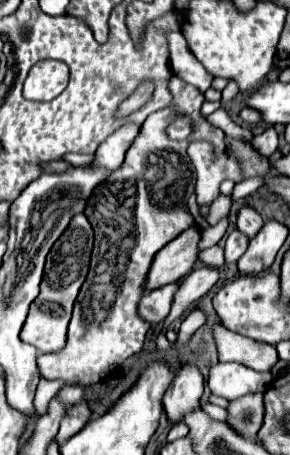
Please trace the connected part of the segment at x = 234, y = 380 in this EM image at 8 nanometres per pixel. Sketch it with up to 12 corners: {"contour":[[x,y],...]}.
{"contour":[[244,364],[210,368],[212,394],[236,400],[272,384]]}

